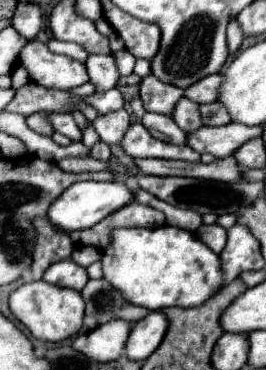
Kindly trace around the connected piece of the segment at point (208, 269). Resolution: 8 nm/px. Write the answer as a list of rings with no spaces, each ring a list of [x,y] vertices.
[[[175,226],[159,228],[119,228],[113,230],[111,244],[103,252],[103,276],[109,284],[137,306],[161,310],[169,306],[201,306],[221,290],[221,260],[205,246],[197,234]]]

